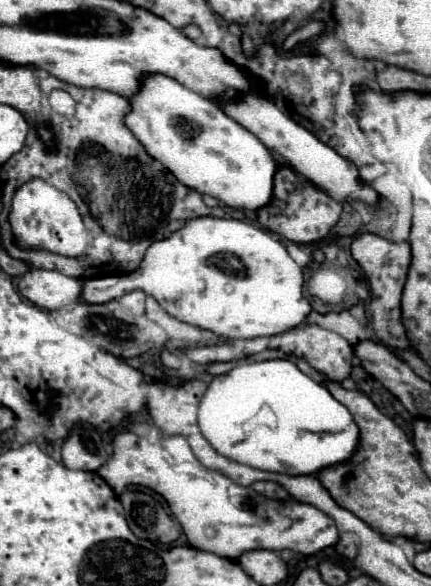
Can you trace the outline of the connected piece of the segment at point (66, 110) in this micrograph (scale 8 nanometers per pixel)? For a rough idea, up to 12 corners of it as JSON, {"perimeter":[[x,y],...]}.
{"perimeter":[[57,89],[57,111],[71,117],[75,101],[67,91]]}

